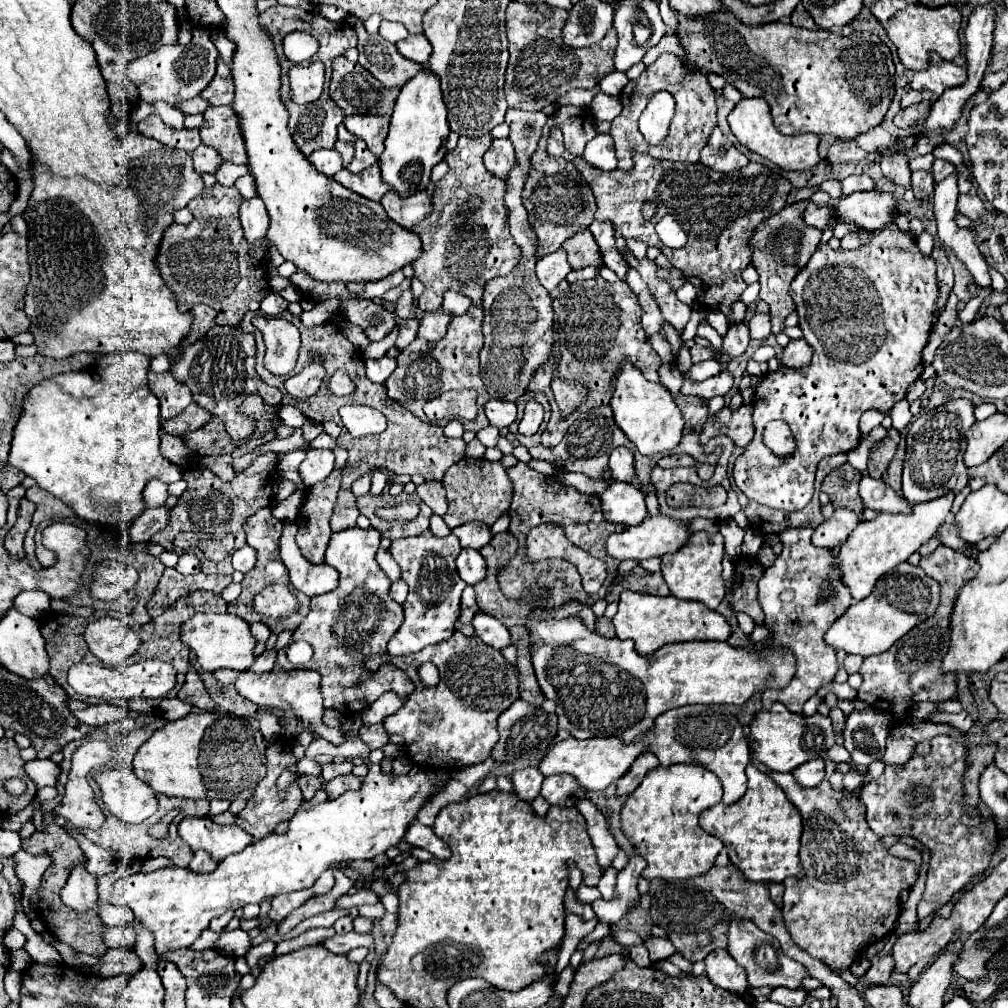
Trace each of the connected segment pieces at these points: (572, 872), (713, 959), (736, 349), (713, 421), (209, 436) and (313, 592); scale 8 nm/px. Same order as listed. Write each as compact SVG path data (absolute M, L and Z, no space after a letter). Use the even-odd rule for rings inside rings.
M572 860L567 861L567 866L569 872L569 886L575 891L579 884L582 883L582 873Z
M727 950L721 952L711 952L705 958L707 964L707 976L711 980L711 984L729 990L729 992L737 992L739 996L743 996L747 992L747 980L745 980L745 970L729 956Z
M737 324L723 338L723 350L727 350L731 356L741 356L747 350L749 342L751 342L749 328L745 324Z
M743 404L735 412L731 412L729 408L723 408L721 412L717 412L717 416L711 416L707 420L701 432L701 444L705 444L709 438L717 434L729 434L737 446L745 448L753 440L753 434L755 434L751 414L753 414L751 404Z
M211 416L211 420L203 428L199 428L195 432L187 432L183 436L183 442L197 456L231 454L235 448L233 440L225 432L221 420L217 420L215 416Z
M295 520L283 522L283 534L281 534L281 560L285 562L289 570L291 584L307 594L309 598L331 592L337 588L337 570L327 564L311 564L307 558L303 558L297 542L297 524Z

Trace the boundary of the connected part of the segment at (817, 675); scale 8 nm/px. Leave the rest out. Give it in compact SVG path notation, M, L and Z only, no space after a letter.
M787 528L781 532L779 538L783 542L783 552L759 580L759 602L765 612L765 626L775 632L767 644L789 648L797 658L797 674L789 684L789 690L767 690L763 692L761 702L763 708L771 708L773 702L781 702L795 714L801 712L803 704L817 694L819 688L833 682L839 670L837 656L835 650L823 642L823 636L829 626L851 606L849 590L841 584L841 580L837 580L833 552L813 546L811 534L813 528Z

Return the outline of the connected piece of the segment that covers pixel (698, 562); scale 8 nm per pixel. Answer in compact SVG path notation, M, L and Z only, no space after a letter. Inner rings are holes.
M693 532L687 544L675 554L665 554L661 558L661 574L669 584L669 590L675 598L703 602L715 610L725 598L725 582L721 576L721 558L723 558L723 536L719 532Z

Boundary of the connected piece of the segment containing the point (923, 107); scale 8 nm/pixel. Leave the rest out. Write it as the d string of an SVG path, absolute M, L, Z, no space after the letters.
M921 102L921 104L913 104L913 106L907 106L907 108L901 108L897 112L897 116L893 118L893 124L897 128L909 128L909 124L921 120L921 116L925 116L925 112L929 112L929 106L931 104Z

